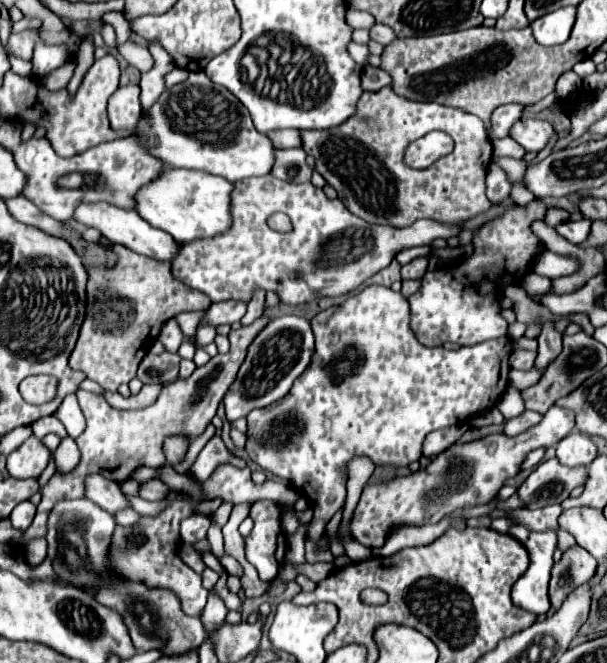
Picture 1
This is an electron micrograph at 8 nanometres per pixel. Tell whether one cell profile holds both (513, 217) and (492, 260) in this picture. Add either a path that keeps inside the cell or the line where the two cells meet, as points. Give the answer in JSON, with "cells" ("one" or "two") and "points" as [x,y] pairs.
{"cells":"one","points":[[504,237]]}

